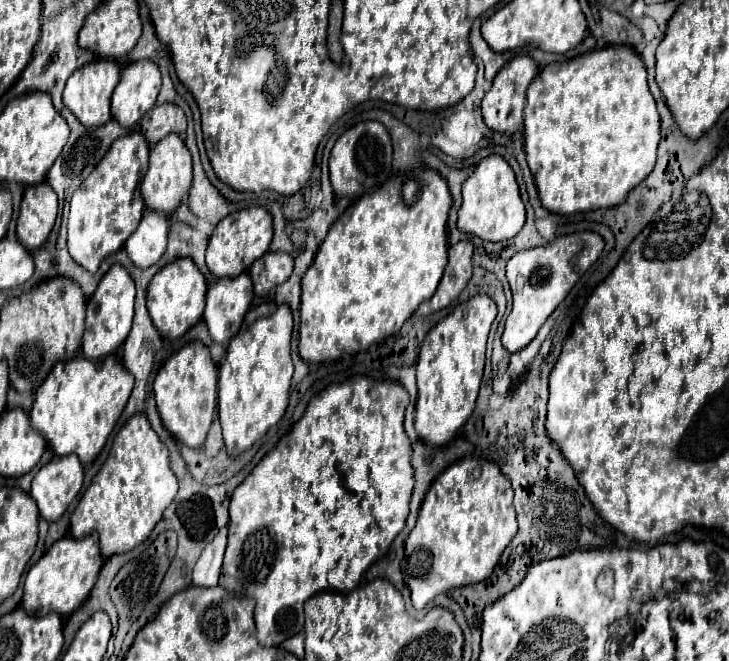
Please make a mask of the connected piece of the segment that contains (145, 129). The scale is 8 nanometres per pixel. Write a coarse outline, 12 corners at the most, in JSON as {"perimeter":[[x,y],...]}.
{"perimeter":[[161,104],[143,116],[141,132],[149,144],[167,134],[183,134],[185,112]]}

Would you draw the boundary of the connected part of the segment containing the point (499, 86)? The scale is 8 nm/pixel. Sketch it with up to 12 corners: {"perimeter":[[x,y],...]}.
{"perimeter":[[515,56],[481,100],[491,130],[523,128],[525,90],[539,72]]}

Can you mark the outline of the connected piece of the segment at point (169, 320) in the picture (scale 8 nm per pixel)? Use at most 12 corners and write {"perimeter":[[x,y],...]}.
{"perimeter":[[191,258],[153,276],[147,310],[179,338],[203,316],[205,276]]}

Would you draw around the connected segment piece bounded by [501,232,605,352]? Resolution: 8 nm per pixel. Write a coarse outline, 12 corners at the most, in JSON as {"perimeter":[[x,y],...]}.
{"perimeter":[[595,232],[519,250],[501,342],[527,342],[605,246]]}

